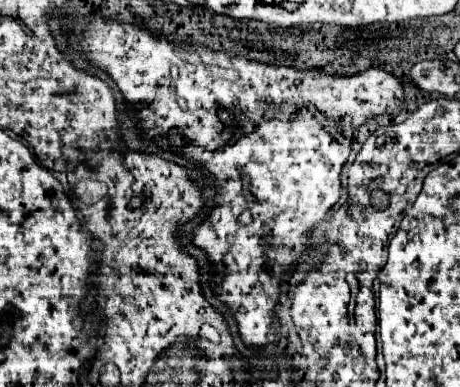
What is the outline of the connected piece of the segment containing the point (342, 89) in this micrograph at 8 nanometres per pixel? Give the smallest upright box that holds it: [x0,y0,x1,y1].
[78,18,404,346]

